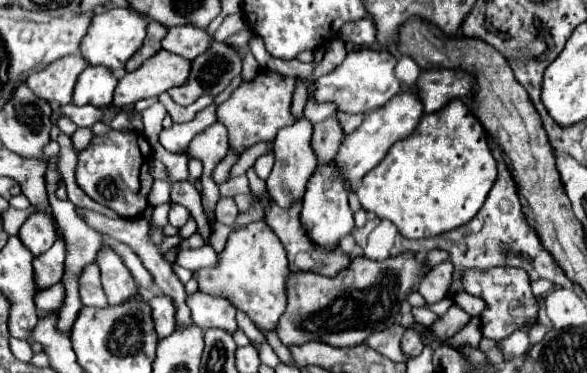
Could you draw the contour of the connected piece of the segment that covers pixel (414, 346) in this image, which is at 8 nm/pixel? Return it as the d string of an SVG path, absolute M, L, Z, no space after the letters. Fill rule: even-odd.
M408 329L402 337L402 351L408 355L408 357L418 357L420 351L422 351L422 337L414 331L414 329Z

